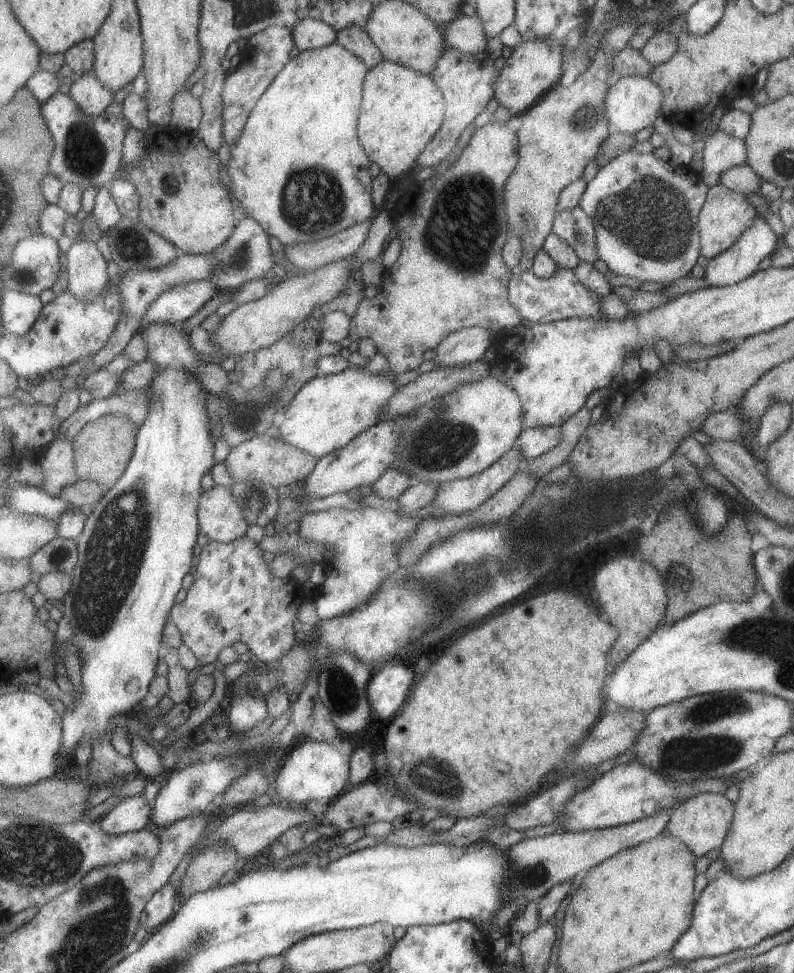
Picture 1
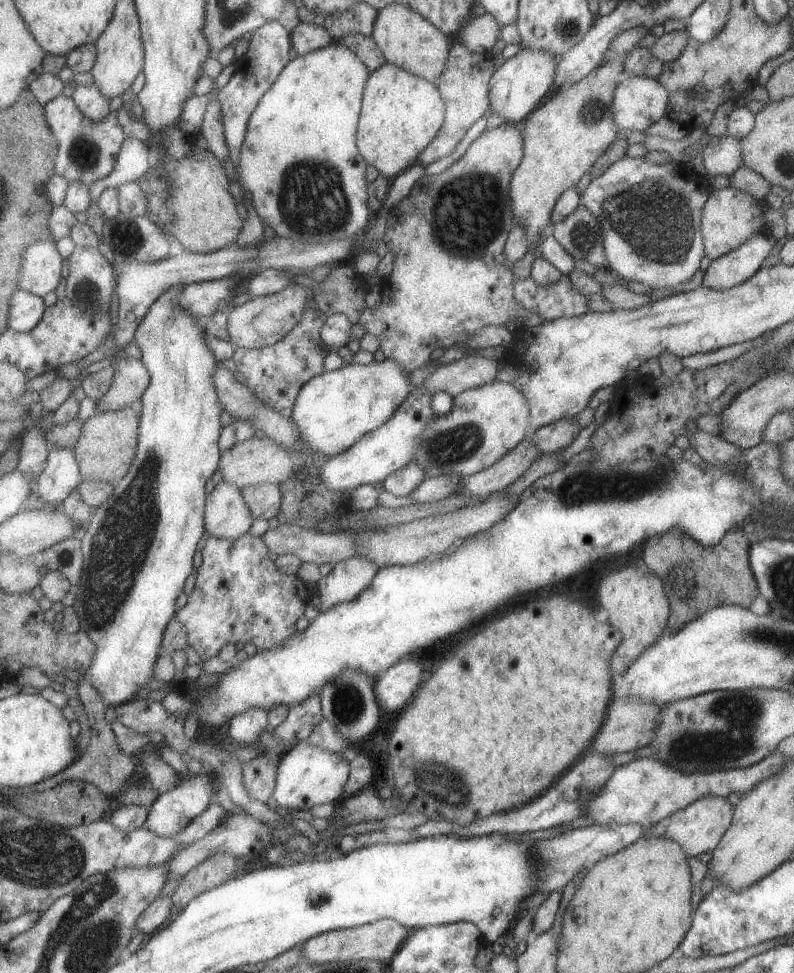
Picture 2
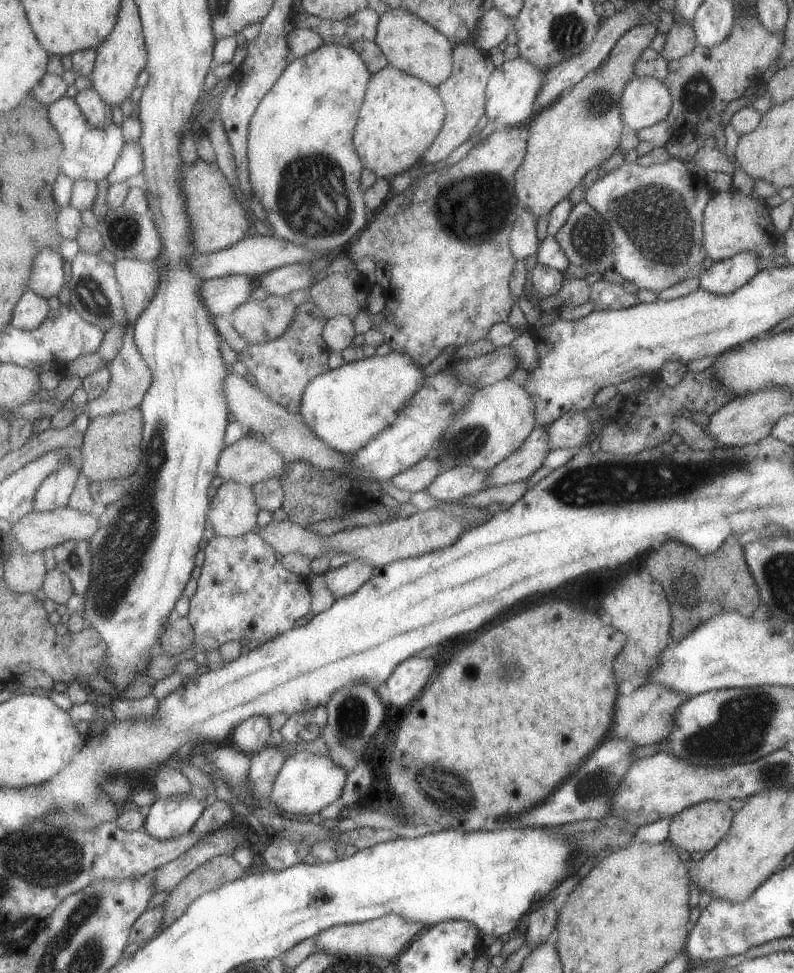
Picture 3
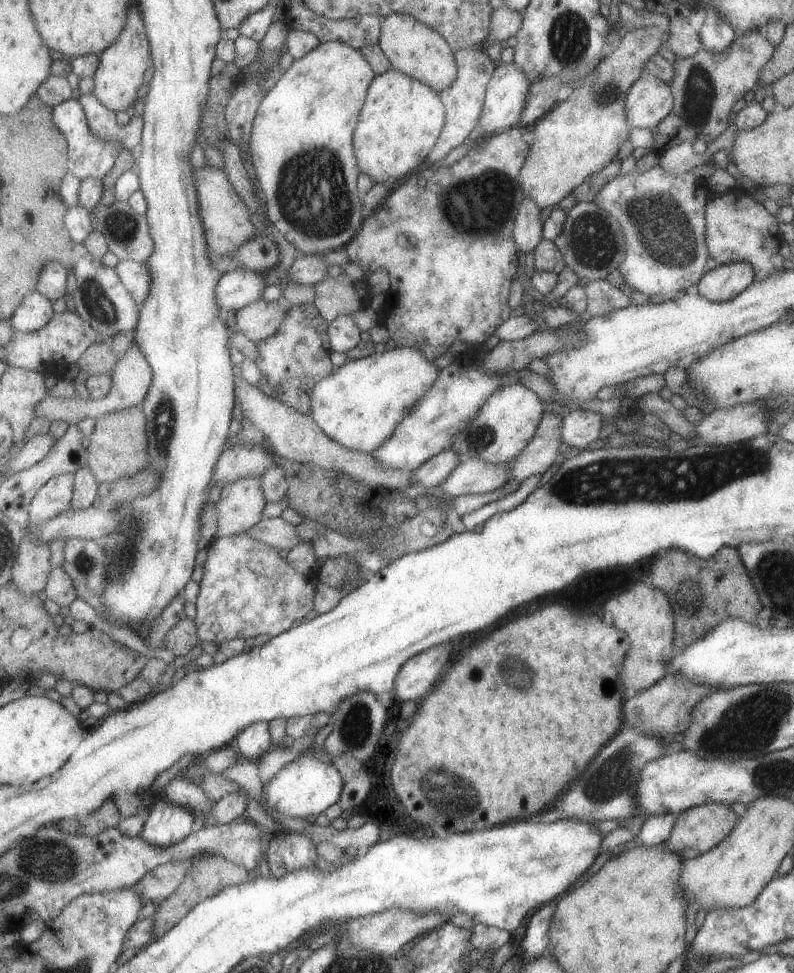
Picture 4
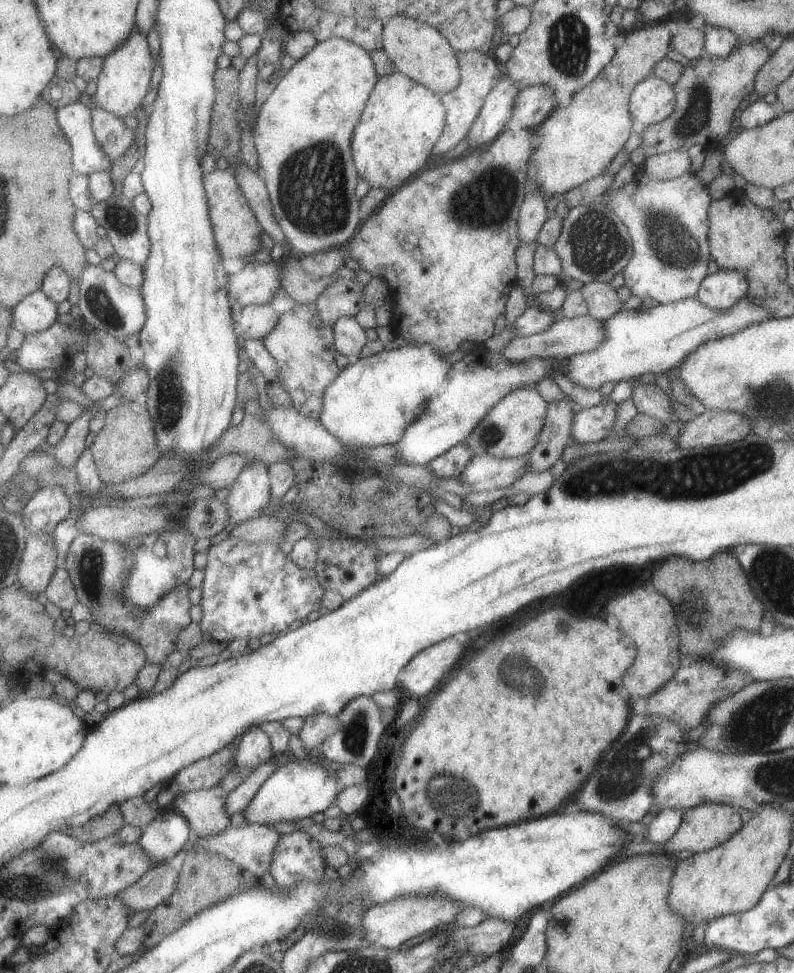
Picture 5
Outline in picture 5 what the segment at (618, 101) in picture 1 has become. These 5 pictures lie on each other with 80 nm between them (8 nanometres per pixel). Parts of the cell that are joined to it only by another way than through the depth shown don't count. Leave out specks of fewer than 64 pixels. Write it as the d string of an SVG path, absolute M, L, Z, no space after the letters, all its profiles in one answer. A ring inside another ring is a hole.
M652 75L635 84L629 96L629 116L636 129L662 122L673 110L675 96L671 85Z

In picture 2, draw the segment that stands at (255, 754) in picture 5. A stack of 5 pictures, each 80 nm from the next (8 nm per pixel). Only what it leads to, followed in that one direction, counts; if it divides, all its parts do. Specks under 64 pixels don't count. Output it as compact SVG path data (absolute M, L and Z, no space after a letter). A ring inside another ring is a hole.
M249 708L243 714L229 718L229 737L236 746L257 745L259 734L267 726L267 711L263 708Z

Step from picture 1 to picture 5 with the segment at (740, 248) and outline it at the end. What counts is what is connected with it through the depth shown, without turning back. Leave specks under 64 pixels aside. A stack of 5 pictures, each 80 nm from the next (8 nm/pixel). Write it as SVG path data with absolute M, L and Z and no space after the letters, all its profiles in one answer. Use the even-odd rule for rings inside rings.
M718 268L715 274L701 280L695 298L711 310L727 310L746 296L747 288L747 278L741 270Z

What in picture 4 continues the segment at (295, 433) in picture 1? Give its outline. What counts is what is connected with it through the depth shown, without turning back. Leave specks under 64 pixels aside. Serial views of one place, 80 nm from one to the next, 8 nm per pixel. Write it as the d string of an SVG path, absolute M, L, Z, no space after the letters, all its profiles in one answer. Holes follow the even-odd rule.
M393 346L383 353L373 353L360 360L347 360L339 369L335 369L332 374L319 378L309 392L309 417L315 426L333 442L339 446L357 452L369 453L374 450L387 436L393 434L395 426L399 420L407 415L415 402L429 392L437 378L439 370L432 360L427 360L421 350L409 347Z

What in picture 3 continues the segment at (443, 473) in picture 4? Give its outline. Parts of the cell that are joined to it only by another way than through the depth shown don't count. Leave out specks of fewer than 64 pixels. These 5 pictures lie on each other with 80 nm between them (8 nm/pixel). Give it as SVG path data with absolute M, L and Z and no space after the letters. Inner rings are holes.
M437 458L421 459L407 470L393 475L388 483L410 494L419 492L419 490L425 490L427 484L440 473L439 468L441 468L441 462Z

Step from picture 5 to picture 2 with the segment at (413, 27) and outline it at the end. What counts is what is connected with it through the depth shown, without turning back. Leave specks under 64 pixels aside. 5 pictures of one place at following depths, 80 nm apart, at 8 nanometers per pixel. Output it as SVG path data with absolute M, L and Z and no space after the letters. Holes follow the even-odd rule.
M387 4L376 11L377 15L370 36L383 54L385 61L414 76L435 82L437 76L443 72L445 60L454 40L442 34L435 26L407 6Z

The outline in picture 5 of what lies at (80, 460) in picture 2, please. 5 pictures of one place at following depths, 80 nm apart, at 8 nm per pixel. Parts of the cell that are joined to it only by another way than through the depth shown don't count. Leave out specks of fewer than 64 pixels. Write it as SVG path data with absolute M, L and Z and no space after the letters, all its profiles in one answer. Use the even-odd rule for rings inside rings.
M143 399L125 402L107 412L103 412L103 426L95 434L89 450L99 479L104 484L120 484L143 475L160 458L153 434L153 422L147 414Z

